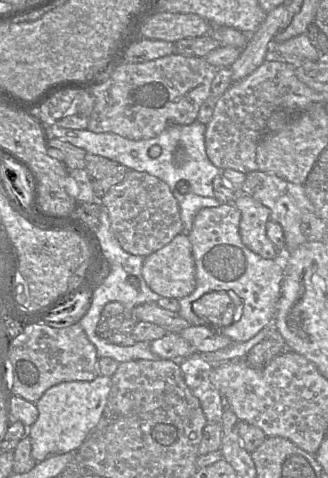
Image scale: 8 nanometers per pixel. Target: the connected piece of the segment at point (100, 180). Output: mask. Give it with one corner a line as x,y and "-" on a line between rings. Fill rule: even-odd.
89,153
85,156
85,169
97,200
120,183
130,170
120,163

